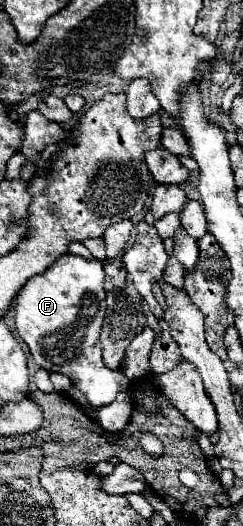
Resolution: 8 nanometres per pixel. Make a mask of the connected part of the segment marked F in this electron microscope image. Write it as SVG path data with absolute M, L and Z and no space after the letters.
M64 254L60 256L44 274L30 278L16 296L16 330L20 338L28 344L36 364L48 372L66 374L72 384L86 396L90 410L96 414L102 406L114 402L118 392L130 388L130 380L120 370L110 370L102 362L100 352L100 328L106 312L106 290L104 290L104 268L98 260L86 260L80 256Z

